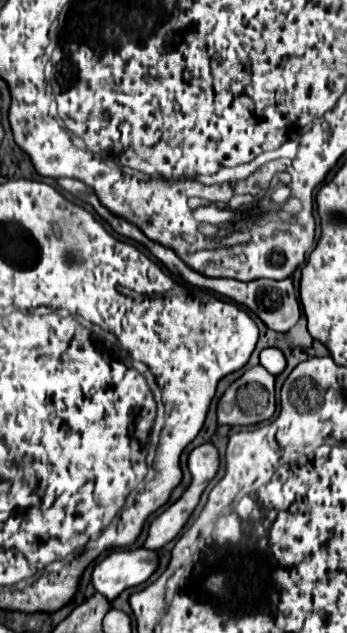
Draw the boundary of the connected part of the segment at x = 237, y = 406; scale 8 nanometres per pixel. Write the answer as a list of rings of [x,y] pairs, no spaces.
[[[256,365],[248,369],[242,377],[238,377],[226,393],[218,401],[218,425],[256,425],[266,419],[270,419],[276,411],[276,401],[274,401],[274,377],[262,367]]]

